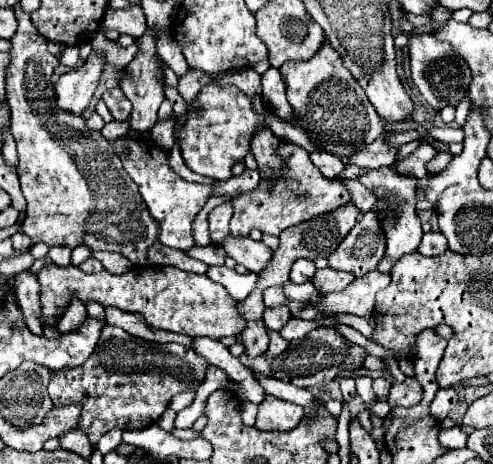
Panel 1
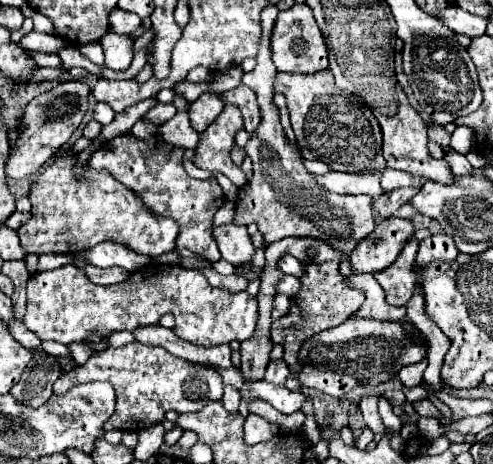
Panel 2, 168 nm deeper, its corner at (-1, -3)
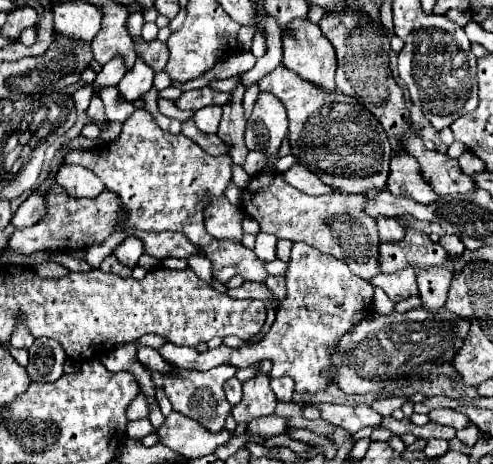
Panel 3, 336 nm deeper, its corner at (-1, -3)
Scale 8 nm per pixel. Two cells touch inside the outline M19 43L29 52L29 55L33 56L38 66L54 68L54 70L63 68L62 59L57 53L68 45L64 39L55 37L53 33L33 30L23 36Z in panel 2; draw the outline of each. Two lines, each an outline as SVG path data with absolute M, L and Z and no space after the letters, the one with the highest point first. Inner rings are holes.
M36 30L23 36L19 43L27 52L34 51L49 54L57 54L59 50L68 45L64 39L55 37L53 33L49 34Z
M30 51L29 55L33 56L34 61L40 67L54 68L54 70L63 68L62 59L58 54Z

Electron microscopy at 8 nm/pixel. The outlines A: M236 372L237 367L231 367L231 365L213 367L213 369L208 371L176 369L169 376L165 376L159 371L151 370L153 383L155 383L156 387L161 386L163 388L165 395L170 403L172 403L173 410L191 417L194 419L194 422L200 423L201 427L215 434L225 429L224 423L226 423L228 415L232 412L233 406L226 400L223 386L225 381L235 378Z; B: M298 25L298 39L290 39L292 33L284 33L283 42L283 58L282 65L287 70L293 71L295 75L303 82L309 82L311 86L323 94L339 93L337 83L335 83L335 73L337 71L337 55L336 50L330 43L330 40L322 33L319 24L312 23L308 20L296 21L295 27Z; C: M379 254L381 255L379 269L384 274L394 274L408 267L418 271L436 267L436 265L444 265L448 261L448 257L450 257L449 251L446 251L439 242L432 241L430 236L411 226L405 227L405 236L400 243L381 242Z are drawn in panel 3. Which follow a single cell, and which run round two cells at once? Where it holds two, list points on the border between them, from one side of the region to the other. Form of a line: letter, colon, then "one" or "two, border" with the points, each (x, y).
A: one
B: one
C: one

